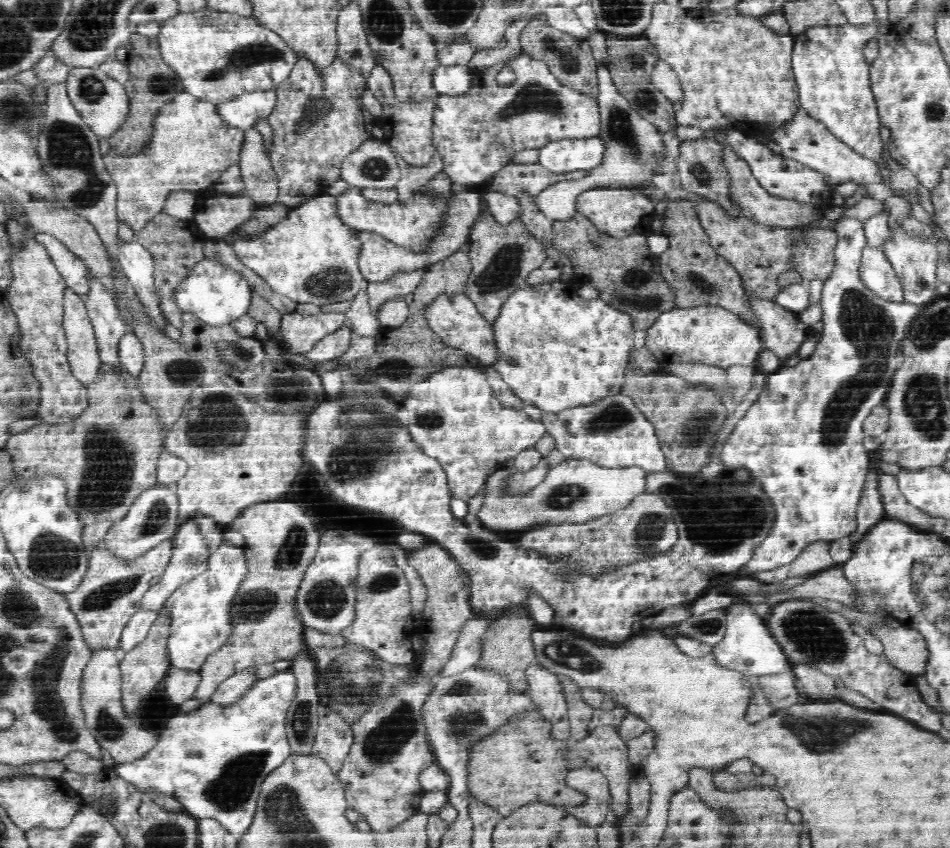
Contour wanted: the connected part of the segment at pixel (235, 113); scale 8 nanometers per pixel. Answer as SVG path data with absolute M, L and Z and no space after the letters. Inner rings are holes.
M275 89L249 92L222 103L219 110L226 122L246 130L258 121L267 120L275 109L277 98Z

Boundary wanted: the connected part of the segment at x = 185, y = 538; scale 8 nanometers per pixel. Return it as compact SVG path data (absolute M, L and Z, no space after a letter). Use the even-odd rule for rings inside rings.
M191 519L183 521L173 539L170 562L168 562L168 566L166 566L164 572L161 574L160 581L146 591L146 594L141 600L141 606L143 608L161 610L164 602L166 602L166 598L172 594L173 590L176 590L177 586L188 582L190 578L198 577L199 574L202 574L208 568L213 554L214 548L208 545L208 541L206 541L206 537L200 531L200 527Z

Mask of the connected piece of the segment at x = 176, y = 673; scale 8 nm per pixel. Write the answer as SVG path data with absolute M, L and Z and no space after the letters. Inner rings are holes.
M172 665L165 680L167 698L180 706L182 702L195 697L195 692L202 682L202 674L200 670L188 670Z

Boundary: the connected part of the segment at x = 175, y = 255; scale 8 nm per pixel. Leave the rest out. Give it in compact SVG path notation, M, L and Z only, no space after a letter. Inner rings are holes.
M162 210L152 215L140 230L136 230L134 238L148 249L154 259L154 287L158 295L160 318L168 325L172 324L179 329L182 326L182 314L172 300L172 288L180 282L180 278L188 274L189 268L194 263L205 256L205 244L210 237L200 230L195 219L186 221L177 219Z

